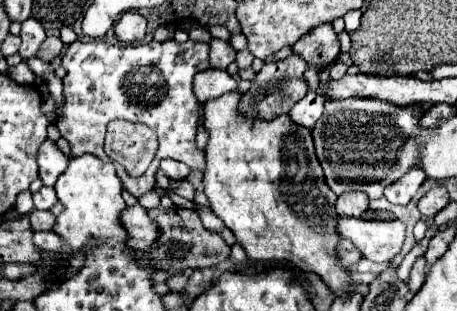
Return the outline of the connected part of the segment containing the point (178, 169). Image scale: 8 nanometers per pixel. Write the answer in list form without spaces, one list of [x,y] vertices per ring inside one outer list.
[[[162,160],[160,170],[172,180],[184,180],[190,174],[190,168],[182,162],[176,162],[176,160]]]

